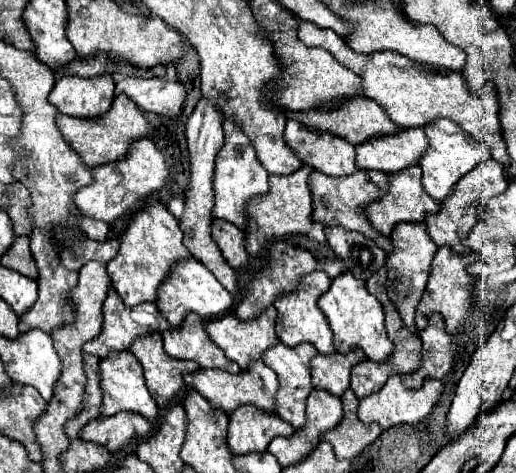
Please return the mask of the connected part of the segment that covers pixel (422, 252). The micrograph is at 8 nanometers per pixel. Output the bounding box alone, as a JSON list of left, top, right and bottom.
[387,222,437,334]

